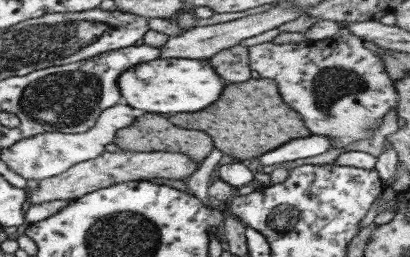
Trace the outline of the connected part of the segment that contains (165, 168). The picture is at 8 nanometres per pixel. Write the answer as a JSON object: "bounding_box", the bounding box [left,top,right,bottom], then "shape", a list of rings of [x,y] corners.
{"bounding_box":[27,150,198,205],"shape":[[[116,150],[115,152],[102,151],[96,158],[77,162],[67,168],[65,172],[54,177],[42,178],[36,189],[30,189],[27,197],[27,205],[50,202],[50,200],[73,200],[84,194],[106,188],[107,186],[118,185],[122,182],[140,181],[153,178],[172,180],[183,180],[187,178],[198,164],[192,162],[186,154],[168,153],[162,151],[128,151]]]}

